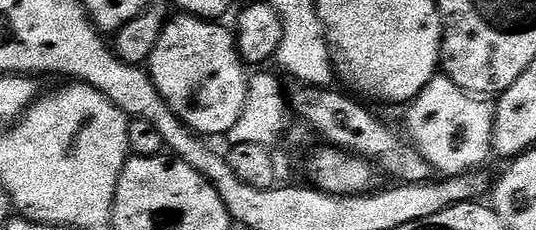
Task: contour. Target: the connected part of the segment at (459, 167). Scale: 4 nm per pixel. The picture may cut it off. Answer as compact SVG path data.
M436 74L435 78L425 85L425 89L421 89L419 96L411 100L406 111L408 131L406 134L410 142L430 161L432 168L440 176L468 174L472 169L480 168L477 166L486 161L487 155L492 154L491 126L495 123L494 106L486 98L473 95L470 91L463 91L446 75Z

